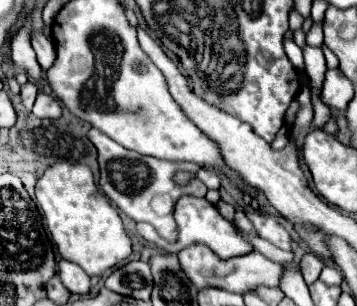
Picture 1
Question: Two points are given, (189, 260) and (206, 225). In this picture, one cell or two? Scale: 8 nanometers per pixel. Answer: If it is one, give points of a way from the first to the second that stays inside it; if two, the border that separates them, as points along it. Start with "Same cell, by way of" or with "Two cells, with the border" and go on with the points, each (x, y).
Two cells, with the border (177, 255), (184, 248), (189, 248), (194, 244), (207, 246), (214, 254), (223, 259), (245, 256), (247, 253), (255, 251)

